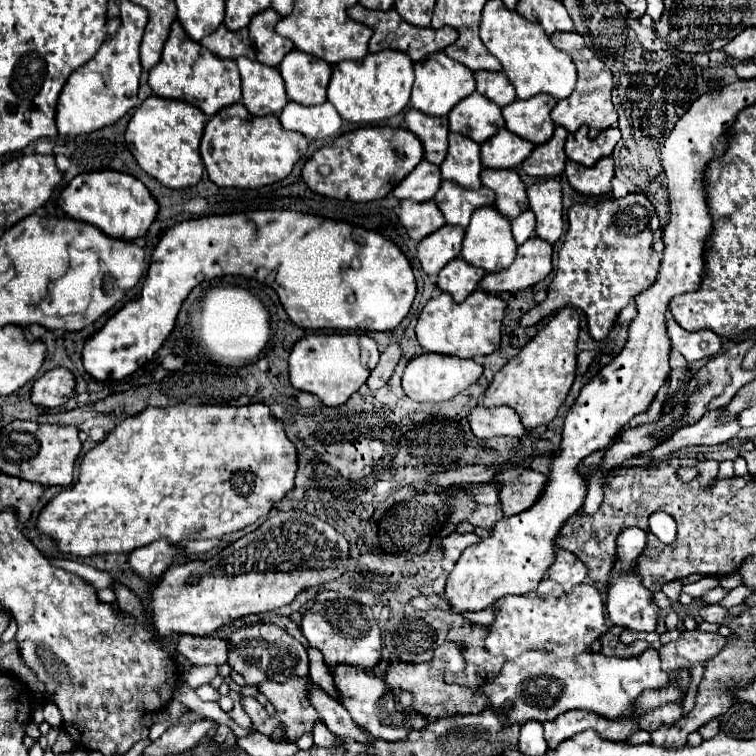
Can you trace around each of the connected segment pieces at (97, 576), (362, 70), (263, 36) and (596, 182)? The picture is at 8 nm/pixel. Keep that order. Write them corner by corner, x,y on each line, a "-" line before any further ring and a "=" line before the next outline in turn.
50,557
49,560
53,565
81,577
98,590
108,588
114,583
114,580
107,572
99,571
94,567
68,559
=
385,49
385,53
367,53
361,61
341,61
333,67
331,83
327,87
327,99
335,105
337,113
351,123
379,123
383,119
389,119
397,113
401,113
409,99
411,99
411,87
413,87
413,61
405,57
405,53
393,53
393,49
=
269,7
261,13
257,13
253,17
253,21
249,23
249,37
255,45
257,61
271,65
271,67
279,67
283,57
295,49
295,45
289,39
279,37
275,33
275,25
279,19
281,19
281,15
=
603,157
593,167
583,167
579,163
567,161
565,175
569,185
583,195
609,193
613,179
613,157

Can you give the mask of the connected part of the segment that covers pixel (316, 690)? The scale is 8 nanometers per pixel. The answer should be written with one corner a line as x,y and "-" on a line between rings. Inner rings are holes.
309,683
309,701
313,701
313,709
317,709
317,715
321,717
321,721
325,721
331,733
339,737
351,737
361,743
369,743
365,733
361,733
361,729
353,723
349,713
315,683

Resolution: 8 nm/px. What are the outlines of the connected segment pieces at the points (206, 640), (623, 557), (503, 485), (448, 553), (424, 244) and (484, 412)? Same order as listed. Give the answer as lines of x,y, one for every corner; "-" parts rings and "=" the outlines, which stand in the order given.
177,637
177,651
193,665
225,665
227,641
221,637
=
629,527
617,535
617,551
615,551
615,565
611,569
611,583
607,585
607,611
613,625
621,625
631,631
655,631
657,629
657,615
659,607
651,599
651,591
641,585
637,575
637,563
645,549
647,533
637,527
=
505,467
493,477
499,489
499,503
503,515
511,517
527,511
545,487
545,475
529,467
=
451,533
447,535
445,539
441,539
439,547
441,547
441,553
445,559
449,561
457,561
459,555
463,553
463,549
471,543
477,543
479,537
475,533
465,533
465,535
459,535
459,533
=
443,225
417,245
417,259
429,275
437,275
451,259
461,255
463,231
459,225
=
477,405
469,415
469,425
475,437
489,439
489,437
517,437
521,439
529,431
521,425
515,411
509,407
495,407
485,409
483,405

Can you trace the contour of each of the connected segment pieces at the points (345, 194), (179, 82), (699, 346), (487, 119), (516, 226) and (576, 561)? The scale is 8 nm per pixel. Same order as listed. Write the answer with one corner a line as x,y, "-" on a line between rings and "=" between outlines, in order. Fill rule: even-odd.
359,127
355,131
343,133
335,137
329,145
321,147
313,153
313,157
303,167
305,183
321,195
333,199
349,199
349,201
373,201
381,199
393,191
393,187
415,169
415,165
423,159
421,141
407,129
393,127
-
329,165
331,173
321,175
319,167
=
177,19
171,25
171,33
163,47
161,61
149,71
149,85
155,95
191,103
199,107
207,117
213,117
223,107
241,101
241,77
237,63
213,57
209,49
201,47
185,33
185,29
=
675,319
667,321
667,331
673,343
673,349
677,349
689,363
711,359
721,349
721,337
709,329
701,329
697,333
689,333
677,325
=
473,93
459,101
447,117
449,131
471,137
477,143
485,143
501,127
505,127
501,107
493,105
493,101
481,97
479,93
=
525,211
521,213
519,217
515,217
511,221
511,227
513,227
513,237
517,241
517,245
523,245
527,239
531,239
535,235
535,215
533,211
=
559,549
555,563
549,567
549,577
569,593
575,585
585,581
587,565
579,557
575,557
571,551

